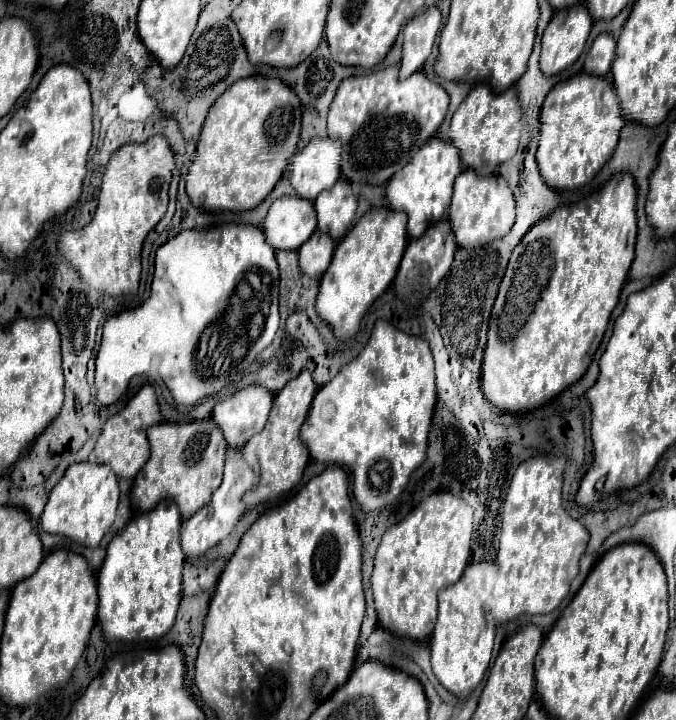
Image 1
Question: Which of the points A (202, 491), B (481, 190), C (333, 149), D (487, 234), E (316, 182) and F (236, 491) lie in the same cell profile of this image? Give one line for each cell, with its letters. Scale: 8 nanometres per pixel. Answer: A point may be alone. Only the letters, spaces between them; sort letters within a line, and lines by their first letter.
A
B D
C E
F

